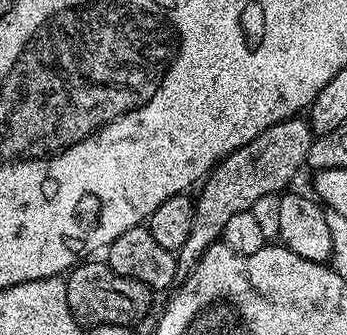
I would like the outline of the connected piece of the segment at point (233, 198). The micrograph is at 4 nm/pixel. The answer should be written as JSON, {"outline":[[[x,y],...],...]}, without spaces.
{"outline":[[[304,116],[288,117],[278,125],[267,127],[263,135],[251,139],[251,143],[239,147],[234,153],[228,153],[213,166],[200,186],[201,194],[196,194],[193,202],[195,219],[191,219],[187,243],[183,243],[183,247],[175,254],[178,278],[187,276],[197,266],[201,256],[221,241],[223,227],[227,227],[233,216],[250,212],[255,199],[263,199],[263,195],[272,193],[284,194],[292,186],[289,184],[292,183],[293,176],[303,169],[314,136]]]}

